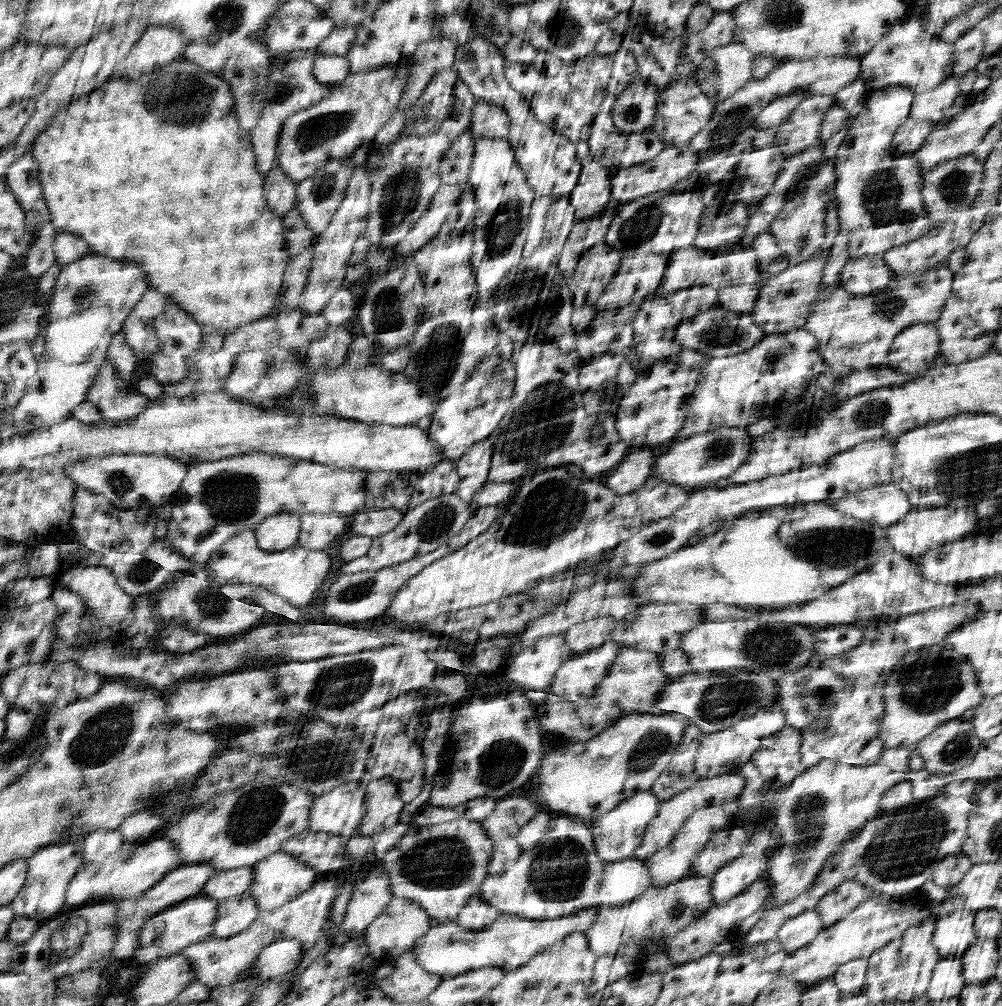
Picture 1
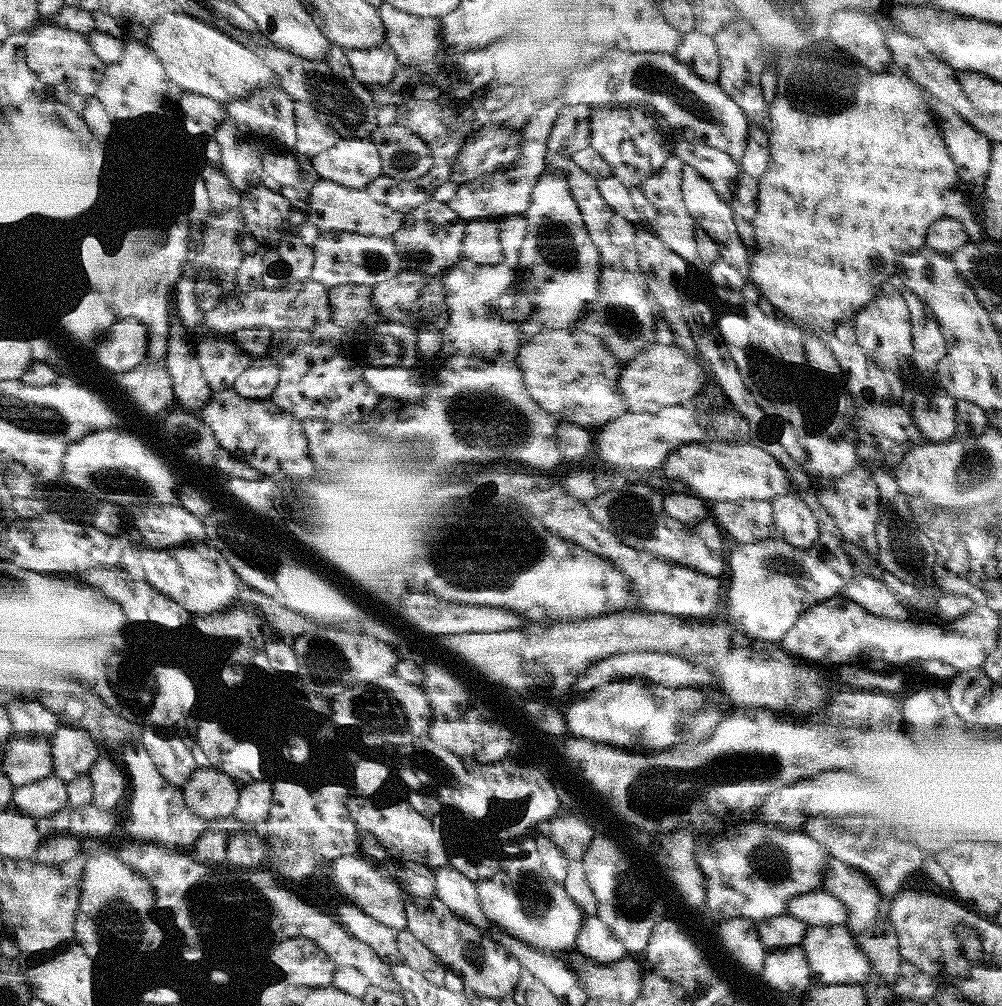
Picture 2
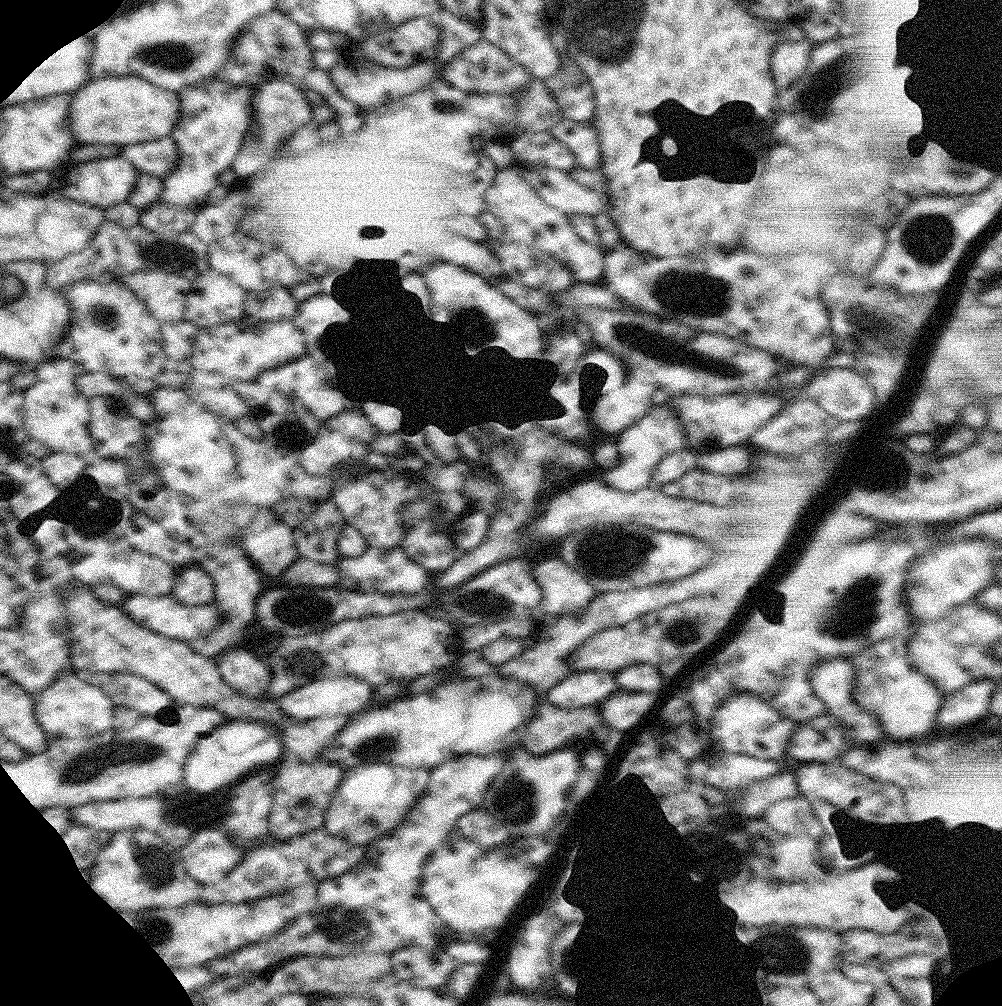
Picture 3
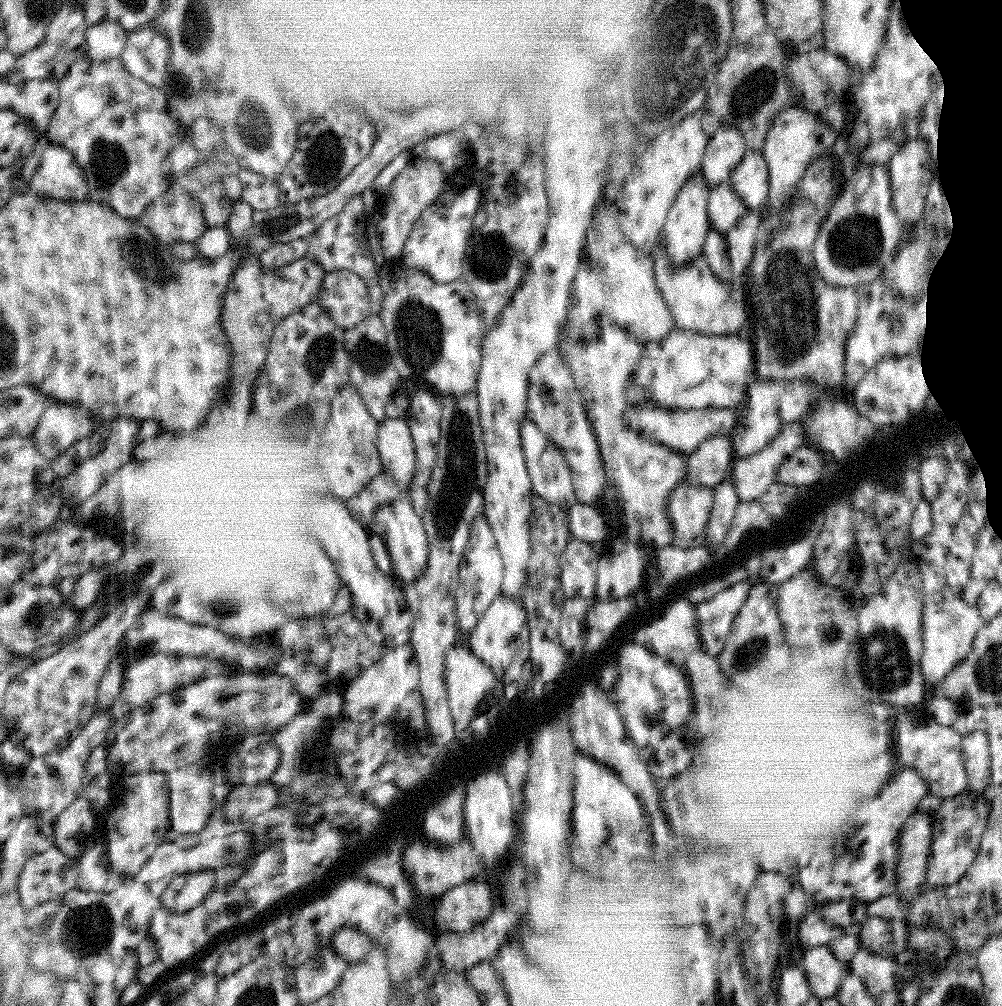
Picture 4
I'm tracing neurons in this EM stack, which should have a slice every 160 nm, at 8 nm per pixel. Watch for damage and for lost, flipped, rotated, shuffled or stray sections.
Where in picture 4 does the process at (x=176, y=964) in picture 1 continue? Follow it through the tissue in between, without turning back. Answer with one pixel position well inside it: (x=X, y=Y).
(x=793, y=136)

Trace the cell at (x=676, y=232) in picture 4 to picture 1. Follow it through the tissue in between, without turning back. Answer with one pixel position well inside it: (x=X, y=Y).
(x=179, y=884)

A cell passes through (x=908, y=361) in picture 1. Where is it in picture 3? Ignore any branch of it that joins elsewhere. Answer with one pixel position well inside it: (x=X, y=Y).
(x=244, y=672)

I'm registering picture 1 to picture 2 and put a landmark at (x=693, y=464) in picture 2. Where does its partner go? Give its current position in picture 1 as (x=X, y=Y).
(x=387, y=481)

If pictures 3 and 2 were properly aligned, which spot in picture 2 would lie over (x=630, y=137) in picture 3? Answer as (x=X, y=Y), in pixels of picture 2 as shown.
(x=778, y=202)

